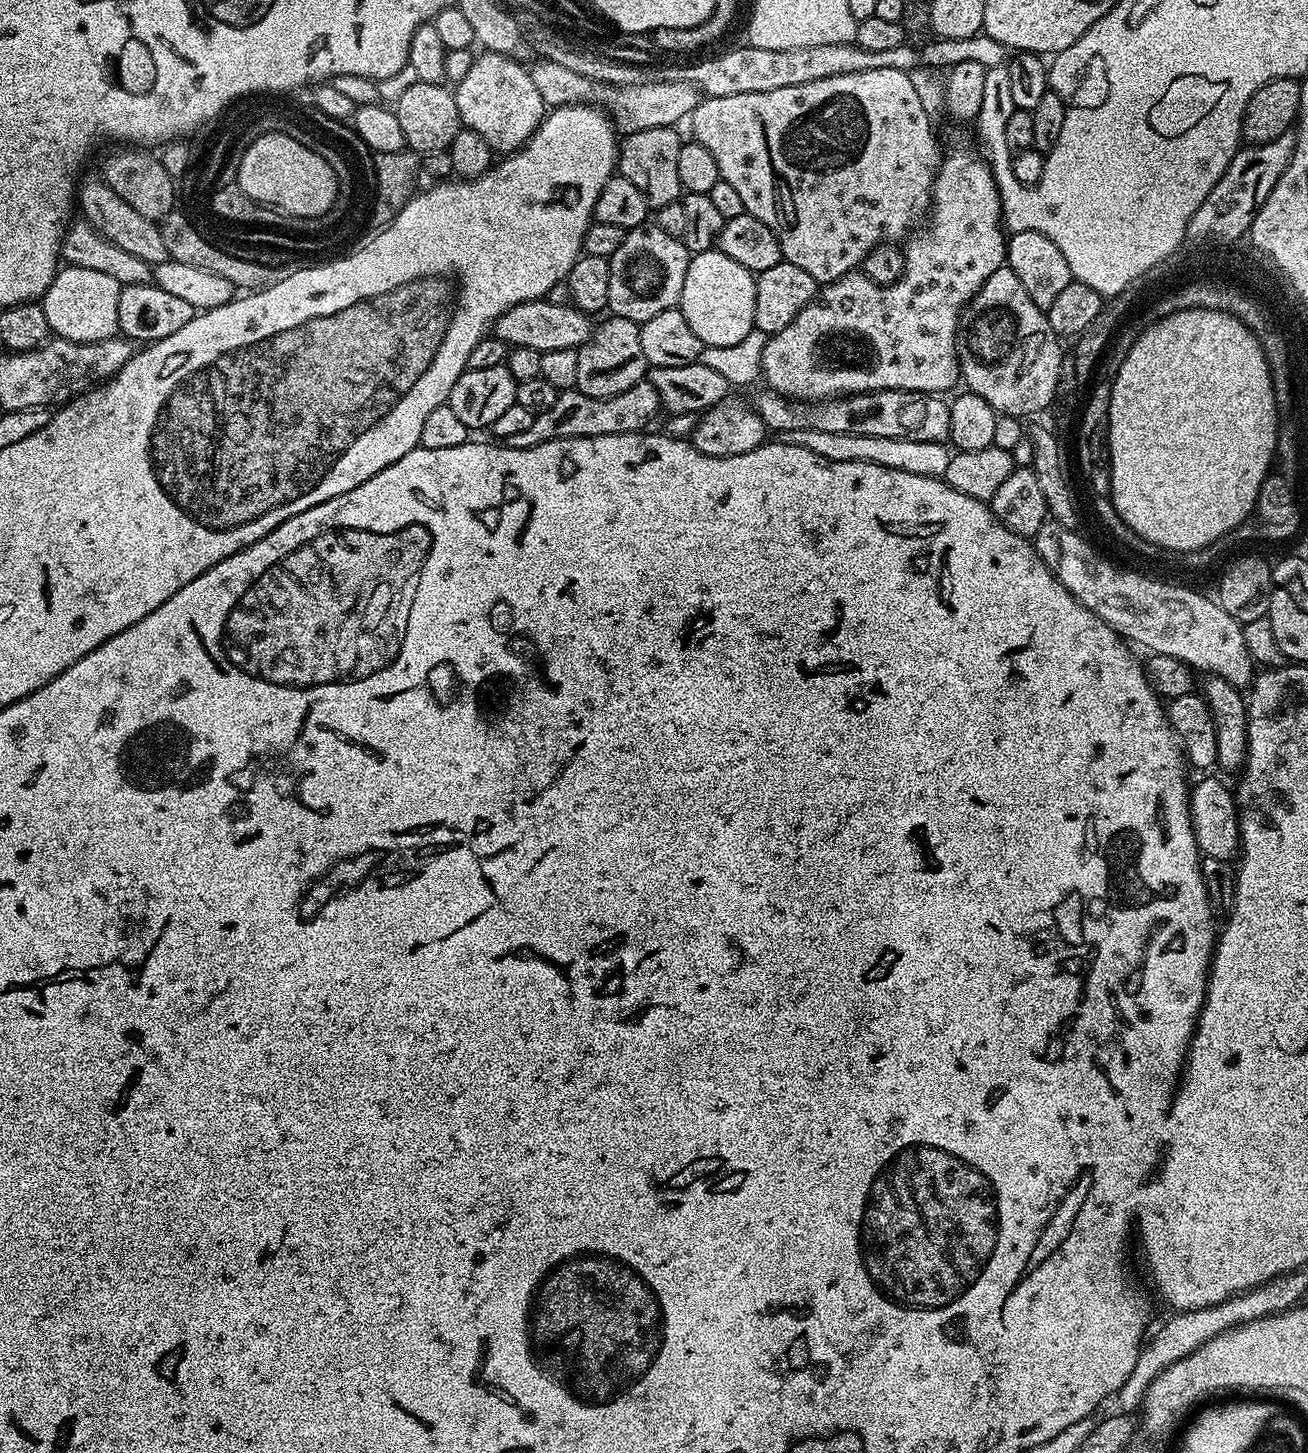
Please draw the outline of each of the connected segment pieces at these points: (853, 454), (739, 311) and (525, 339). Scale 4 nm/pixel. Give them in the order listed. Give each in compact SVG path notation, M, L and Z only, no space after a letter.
M810 431L787 433L786 440L790 444L801 444L803 448L808 448L814 454L834 462L874 462L878 466L906 470L906 474L937 478L944 477L946 466L950 466L950 458L953 455L944 444L878 438L877 436L835 436L829 432Z
M719 250L695 253L688 261L686 282L682 282L679 310L690 322L690 330L698 334L704 346L734 346L756 326L754 294L756 276L746 266L738 266L734 258L726 258Z
M546 298L522 302L499 316L494 325L494 334L502 338L512 348L529 348L535 352L549 352L550 350L580 349L594 331L594 320L587 312L579 312L566 305L555 305Z

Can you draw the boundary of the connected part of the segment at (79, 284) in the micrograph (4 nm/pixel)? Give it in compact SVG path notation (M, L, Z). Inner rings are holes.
M64 266L56 273L42 297L49 333L70 342L102 342L119 333L118 294L121 285L99 270Z

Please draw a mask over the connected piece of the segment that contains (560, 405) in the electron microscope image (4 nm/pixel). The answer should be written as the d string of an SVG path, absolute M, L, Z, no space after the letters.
M646 378L630 386L630 390L622 390L622 394L614 394L614 398L590 398L590 394L564 390L554 402L554 406L550 406L550 410L542 410L542 414L533 416L527 430L506 438L502 444L505 448L522 450L551 440L643 432L651 425L648 423L655 418L656 412L660 411L658 390L654 390L654 386Z

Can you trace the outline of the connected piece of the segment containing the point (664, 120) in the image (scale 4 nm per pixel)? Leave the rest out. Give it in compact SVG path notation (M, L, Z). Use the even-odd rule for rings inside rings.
M537 59L530 71L542 102L549 109L561 108L567 104L590 104L599 106L610 117L615 131L620 134L670 128L679 125L679 120L691 117L692 111L700 105L702 92L690 81L652 81L640 85L601 84L598 81L576 74L558 62Z

